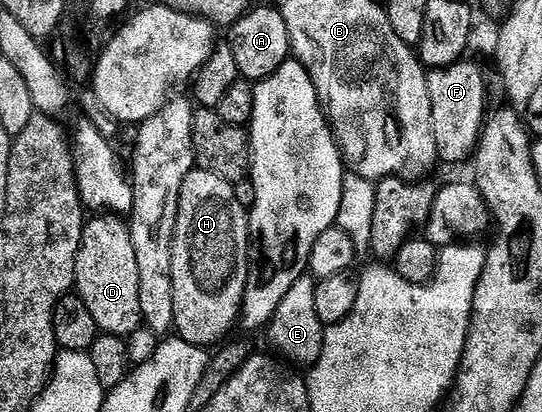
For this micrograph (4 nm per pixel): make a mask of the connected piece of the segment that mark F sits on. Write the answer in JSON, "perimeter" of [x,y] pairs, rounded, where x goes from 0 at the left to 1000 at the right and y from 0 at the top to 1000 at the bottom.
{"perimeter":[[[852,141],[823,165],[797,167],[788,182],[788,228],[795,238],[795,325],[803,335],[808,391],[815,400],[851,398],[858,386],[863,391],[878,371],[887,345],[887,323],[899,289],[895,184],[887,177],[886,160],[871,155],[865,141]]]}

